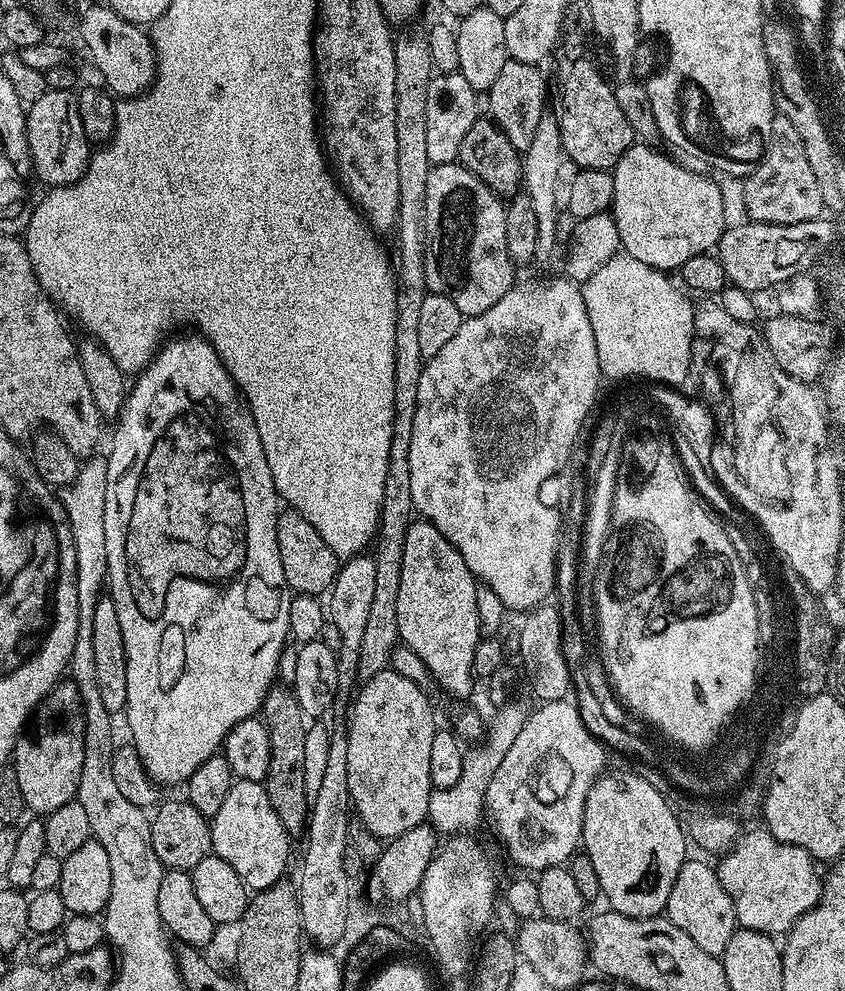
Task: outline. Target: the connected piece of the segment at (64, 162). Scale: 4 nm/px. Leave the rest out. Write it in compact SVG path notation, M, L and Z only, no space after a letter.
M47 91L38 102L27 105L26 138L30 142L32 172L49 189L72 184L88 168L90 145L82 130L82 114L71 91Z

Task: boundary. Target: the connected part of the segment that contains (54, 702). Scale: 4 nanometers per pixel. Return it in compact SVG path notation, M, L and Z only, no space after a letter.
M61 682L55 684L50 691L40 701L36 711L32 713L25 729L20 733L19 740L16 741L16 749L12 752L10 767L18 774L18 786L22 789L22 798L24 799L24 807L32 814L47 814L58 810L59 807L66 806L67 803L75 801L76 791L78 790L78 778L82 778L82 754L84 753L84 710L80 706L80 695L76 692L76 688L71 682Z

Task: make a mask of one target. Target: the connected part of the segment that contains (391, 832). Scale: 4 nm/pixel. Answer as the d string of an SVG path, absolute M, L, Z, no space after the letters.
M385 670L365 679L350 704L350 715L347 717L347 777L351 807L357 817L360 815L358 820L364 829L381 842L393 840L412 830L428 817L428 803L434 791L430 782L430 749L438 731L428 695L425 689L410 682L410 678Z

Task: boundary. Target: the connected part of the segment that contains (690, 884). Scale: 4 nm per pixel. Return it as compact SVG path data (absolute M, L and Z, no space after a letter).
M685 859L682 870L678 870L678 878L674 878L674 886L670 889L670 898L666 909L666 919L674 922L678 930L684 931L697 946L702 946L706 954L723 957L726 942L736 933L737 923L734 914L734 902L730 902L730 894L726 894L722 882L718 882L715 867L704 860Z

